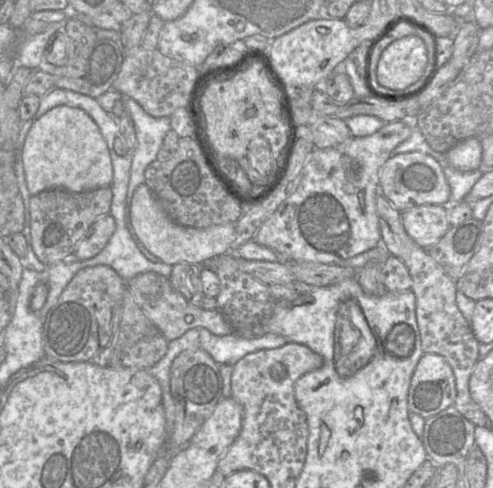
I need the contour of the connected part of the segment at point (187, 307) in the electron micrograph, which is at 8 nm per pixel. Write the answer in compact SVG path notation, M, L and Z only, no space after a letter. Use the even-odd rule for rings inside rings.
M145 272L126 281L126 284L136 304L168 341L177 339L188 330L197 327L206 328L218 336L233 332L231 325L218 309L206 310L192 305L180 292L173 288L169 277L155 272Z

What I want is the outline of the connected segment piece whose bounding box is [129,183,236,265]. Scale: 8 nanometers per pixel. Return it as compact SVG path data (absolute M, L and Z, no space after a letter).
M145 183L138 186L133 194L129 216L141 243L150 253L160 258L162 263L169 265L206 263L214 257L228 253L236 237L235 223L213 225L203 229L185 227L176 223Z

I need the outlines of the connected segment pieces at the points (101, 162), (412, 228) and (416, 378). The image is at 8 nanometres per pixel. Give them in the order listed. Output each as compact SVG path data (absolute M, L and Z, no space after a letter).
M54 107L33 123L24 141L22 162L31 195L46 190L86 192L110 186L113 179L111 156L99 127L75 107Z
M420 205L400 213L404 230L423 249L436 244L450 228L448 207L443 205Z
M423 353L408 390L408 410L429 418L454 405L456 383L453 370L438 354Z

